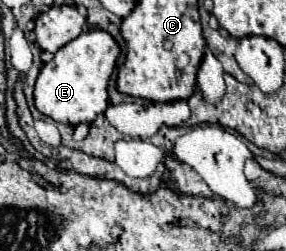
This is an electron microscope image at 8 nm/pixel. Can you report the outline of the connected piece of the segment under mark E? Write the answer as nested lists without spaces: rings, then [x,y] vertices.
[[[100,28],[84,30],[76,40],[62,46],[54,58],[44,64],[34,86],[36,108],[54,122],[78,126],[92,122],[108,106],[108,82],[120,56],[118,42]]]

